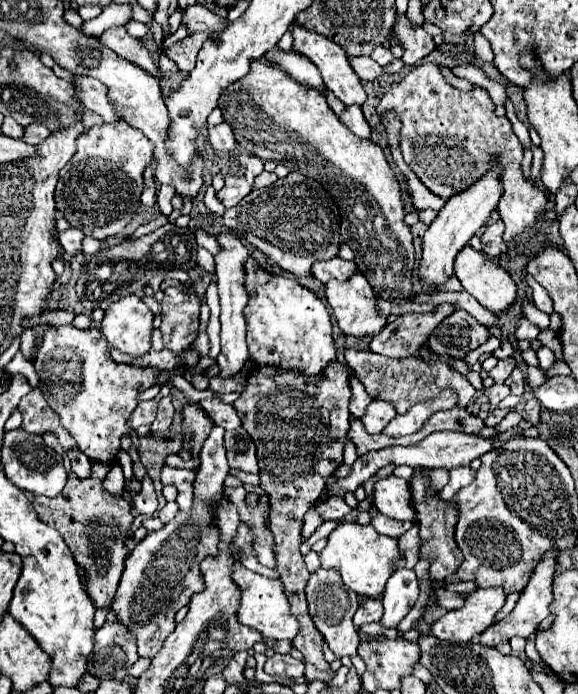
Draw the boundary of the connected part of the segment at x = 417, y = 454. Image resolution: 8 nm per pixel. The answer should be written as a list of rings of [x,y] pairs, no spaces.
[[[433,432],[429,434],[427,438],[423,438],[421,442],[413,444],[413,446],[391,446],[391,448],[383,448],[383,450],[373,450],[365,456],[359,456],[357,462],[353,464],[353,472],[339,480],[337,484],[329,486],[329,494],[339,494],[343,496],[345,490],[355,490],[359,484],[363,484],[365,480],[369,480],[379,468],[387,466],[387,464],[395,464],[395,466],[401,466],[401,464],[407,464],[411,468],[441,468],[445,466],[447,470],[451,468],[459,468],[459,466],[469,466],[469,462],[473,458],[481,458],[483,454],[487,454],[489,450],[495,448],[495,440],[491,438],[483,438],[483,436],[477,436],[477,434],[465,434],[465,432]]]

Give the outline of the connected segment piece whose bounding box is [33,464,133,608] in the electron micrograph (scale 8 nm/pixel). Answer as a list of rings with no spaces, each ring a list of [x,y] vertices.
[[[93,464],[93,474],[87,480],[77,478],[71,470],[67,470],[69,480],[59,496],[35,496],[33,500],[33,508],[41,522],[49,524],[63,536],[69,550],[73,550],[75,562],[85,568],[85,590],[95,608],[109,606],[115,598],[115,590],[123,572],[123,562],[129,554],[129,548],[125,546],[125,534],[133,522],[131,504],[123,498],[111,498],[101,486],[109,468],[109,464]]]

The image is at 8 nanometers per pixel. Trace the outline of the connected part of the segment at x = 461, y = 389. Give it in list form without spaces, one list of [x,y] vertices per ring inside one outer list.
[[[345,350],[345,362],[355,372],[355,378],[365,386],[371,398],[393,402],[399,414],[405,414],[409,406],[427,402],[445,390],[457,392],[457,404],[461,408],[467,408],[475,394],[475,388],[469,384],[469,380],[443,360],[421,362],[421,358],[385,358],[381,354],[373,354],[371,350]]]

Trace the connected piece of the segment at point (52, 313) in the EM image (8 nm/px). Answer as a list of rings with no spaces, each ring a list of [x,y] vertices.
[[[50,310],[45,311],[37,318],[30,318],[29,320],[25,320],[25,322],[23,322],[23,327],[27,329],[41,324],[50,324],[52,326],[54,325],[55,327],[60,327],[67,323],[73,322],[74,318],[75,314],[72,312],[63,310]]]

